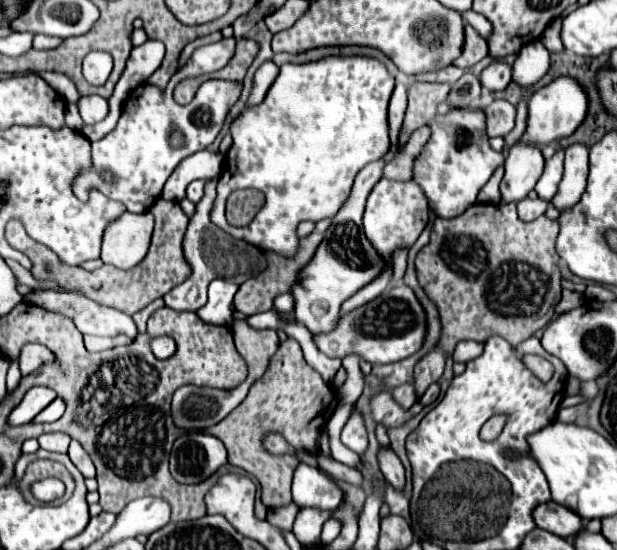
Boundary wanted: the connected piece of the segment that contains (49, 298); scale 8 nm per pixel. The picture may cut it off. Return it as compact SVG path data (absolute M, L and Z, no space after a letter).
M34 290L24 300L40 308L66 314L68 318L74 320L74 324L82 334L94 334L94 336L126 334L130 338L136 338L138 334L132 316L118 312L116 308L98 306L90 298L80 298L76 294L64 294L54 290Z

